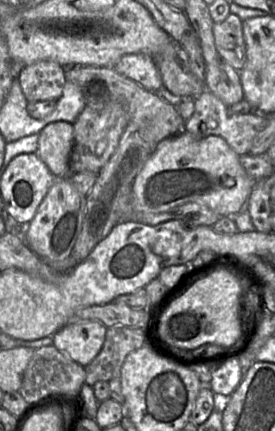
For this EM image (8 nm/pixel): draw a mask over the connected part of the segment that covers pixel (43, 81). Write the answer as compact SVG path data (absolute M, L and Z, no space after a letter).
M39 61L25 66L18 79L28 103L57 101L66 83L65 69L52 61Z

